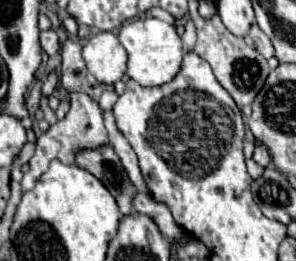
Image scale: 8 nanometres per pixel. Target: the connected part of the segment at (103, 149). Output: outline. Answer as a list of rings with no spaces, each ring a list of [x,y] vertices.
[[[110,144],[78,150],[74,162],[76,162],[76,166],[94,174],[110,190],[110,194],[116,198],[122,214],[132,212],[132,198],[136,194],[136,188],[128,180],[124,166],[120,164],[120,158],[116,156],[116,152]]]

